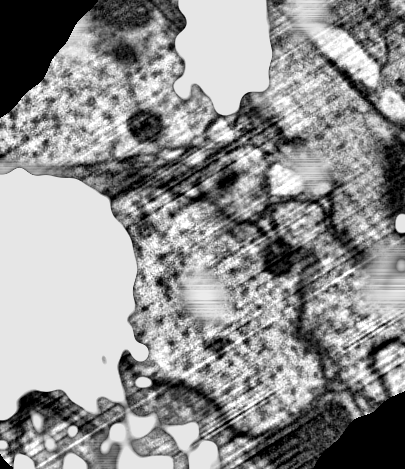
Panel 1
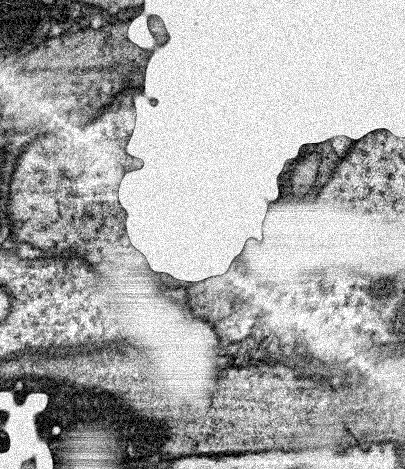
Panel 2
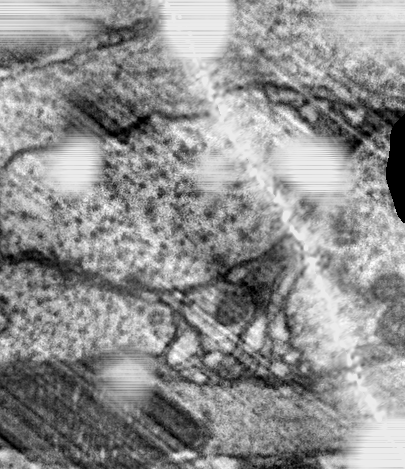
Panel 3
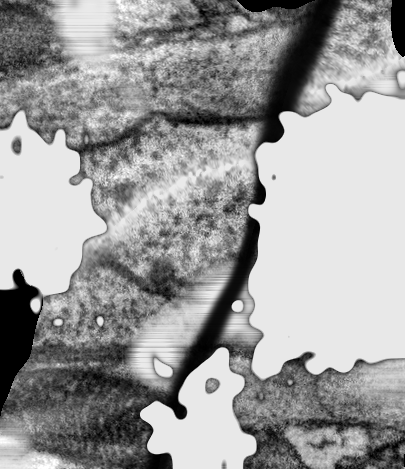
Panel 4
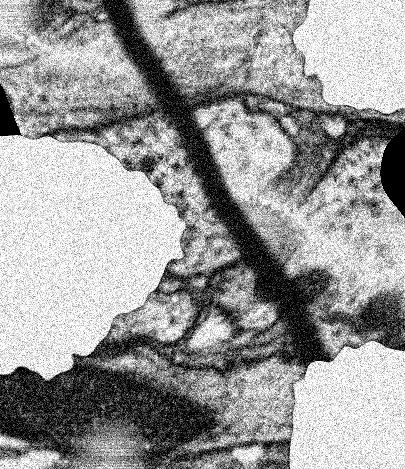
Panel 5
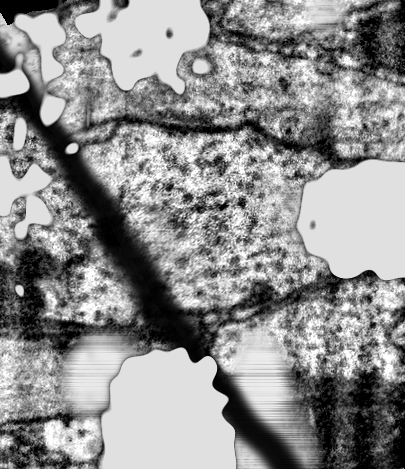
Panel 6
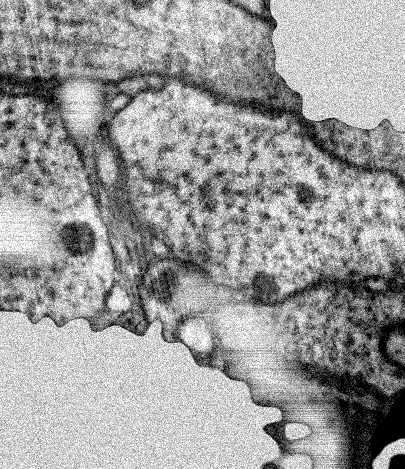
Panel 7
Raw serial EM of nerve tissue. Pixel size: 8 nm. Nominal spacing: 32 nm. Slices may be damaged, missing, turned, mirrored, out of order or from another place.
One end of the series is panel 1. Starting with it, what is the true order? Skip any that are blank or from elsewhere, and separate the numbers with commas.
1, 2, 7, 4, 5, 6, 3

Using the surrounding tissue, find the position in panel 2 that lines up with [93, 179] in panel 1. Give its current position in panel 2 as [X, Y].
[308, 182]

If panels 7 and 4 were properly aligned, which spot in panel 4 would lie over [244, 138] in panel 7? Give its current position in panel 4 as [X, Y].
[197, 150]

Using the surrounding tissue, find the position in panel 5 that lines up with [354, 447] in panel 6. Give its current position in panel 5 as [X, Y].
[50, 413]

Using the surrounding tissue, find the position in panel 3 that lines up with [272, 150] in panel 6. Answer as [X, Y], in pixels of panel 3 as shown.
[130, 139]

